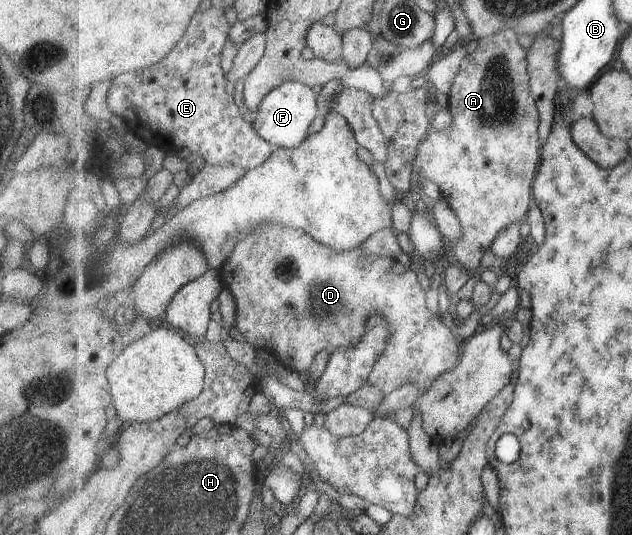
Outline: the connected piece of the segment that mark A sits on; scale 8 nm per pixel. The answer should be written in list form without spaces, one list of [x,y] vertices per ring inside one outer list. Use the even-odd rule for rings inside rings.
[[[513,29],[496,32],[478,40],[477,48],[462,60],[449,96],[452,121],[445,130],[430,129],[427,138],[419,145],[415,159],[416,168],[412,184],[430,180],[440,187],[450,207],[460,218],[463,236],[450,245],[451,259],[462,262],[467,270],[478,271],[484,252],[502,229],[516,222],[526,221],[531,210],[533,183],[543,158],[539,127],[541,115],[537,99],[532,97],[529,74],[528,51],[518,43],[518,34]]]

